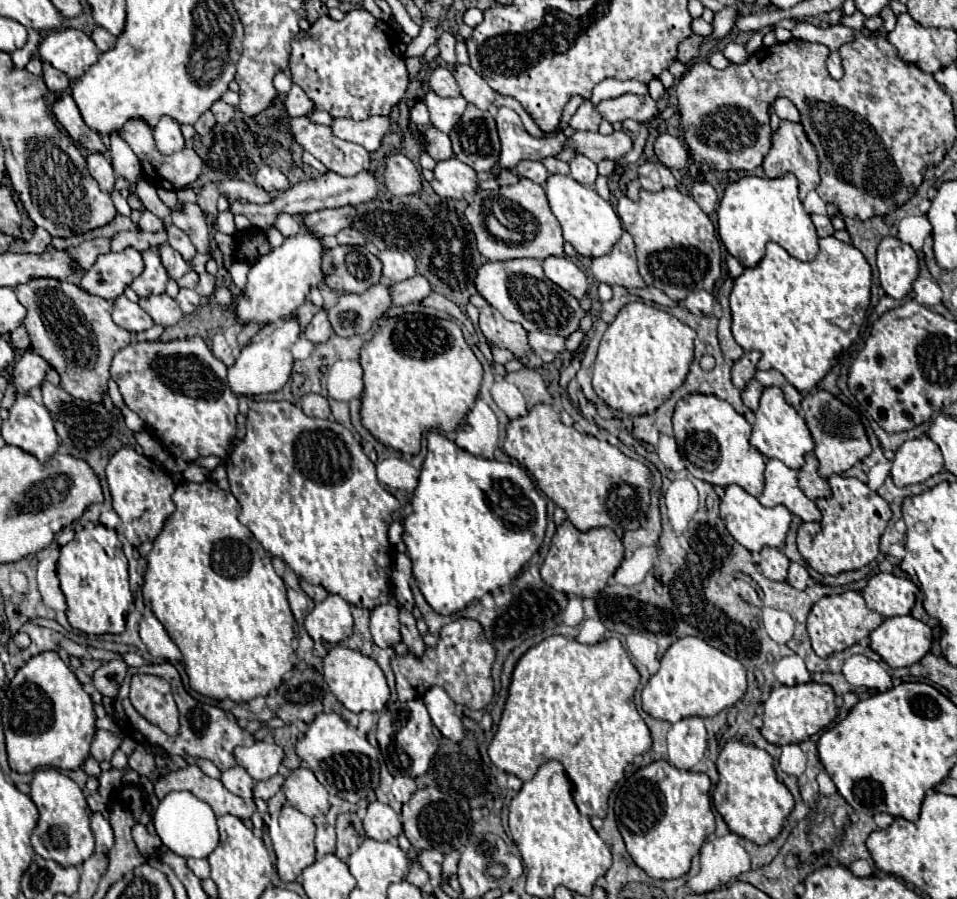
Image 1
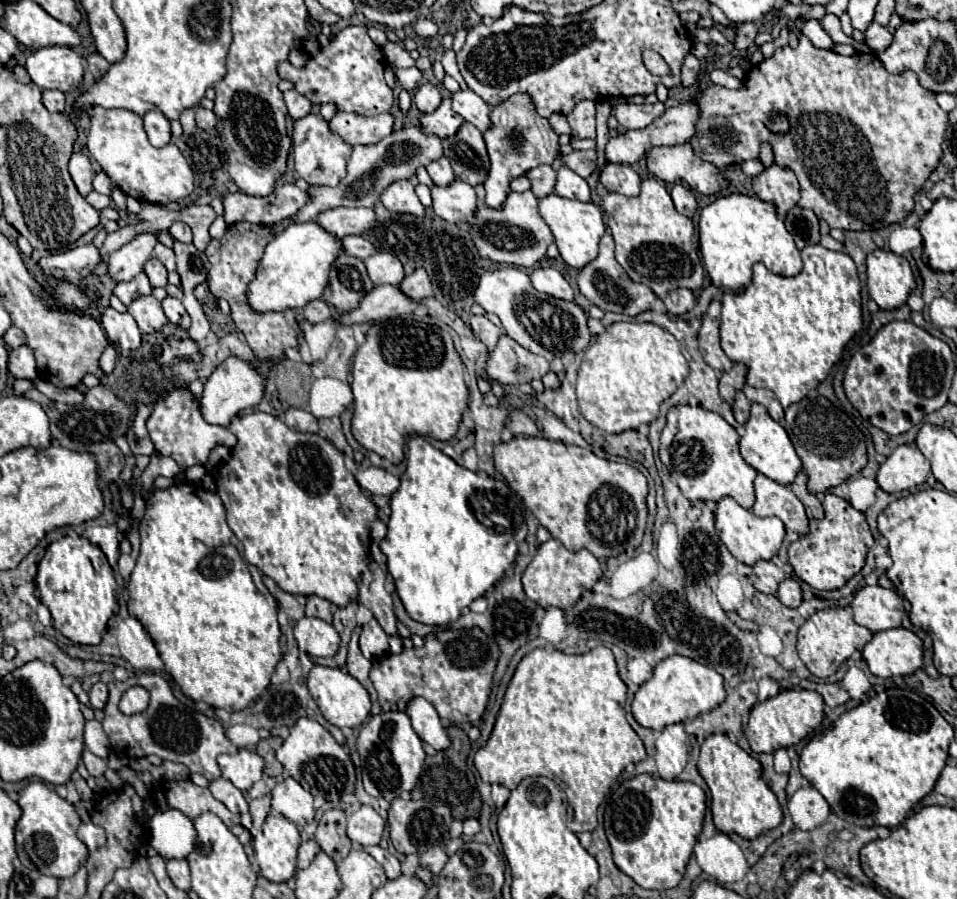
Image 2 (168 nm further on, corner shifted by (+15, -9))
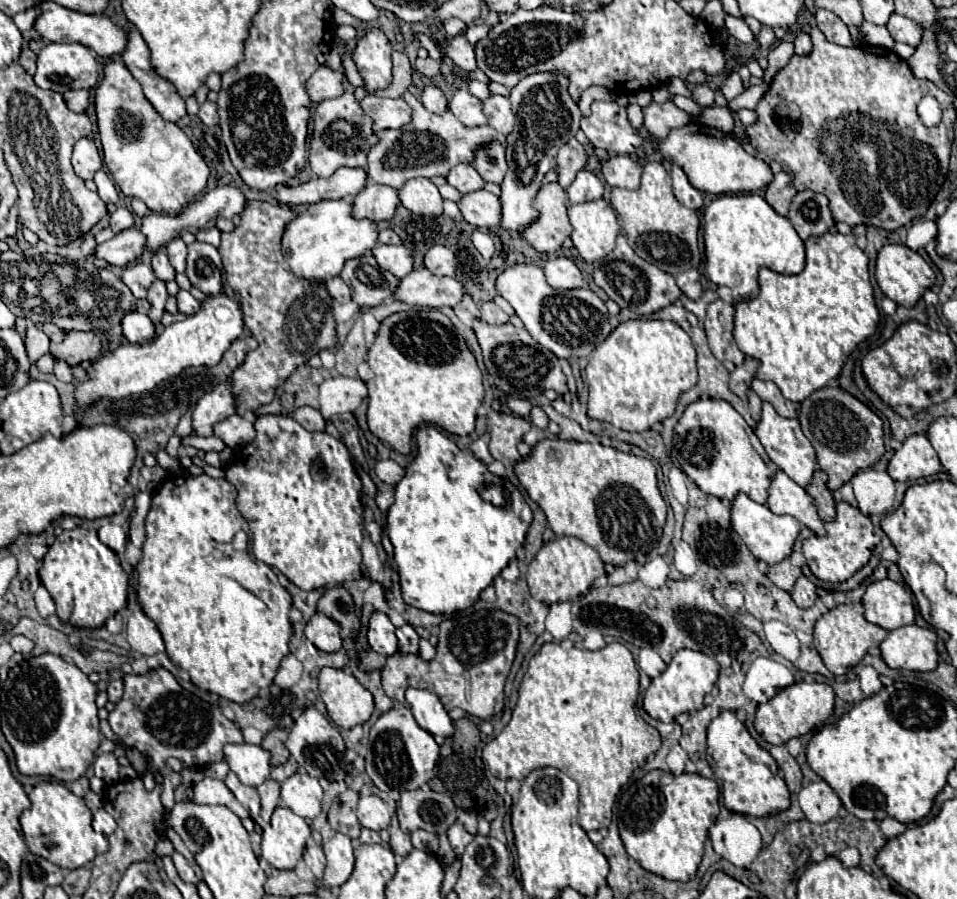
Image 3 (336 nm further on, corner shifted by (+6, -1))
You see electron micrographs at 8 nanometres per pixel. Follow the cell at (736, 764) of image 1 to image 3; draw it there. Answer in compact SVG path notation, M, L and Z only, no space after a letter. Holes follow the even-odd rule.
M721 711L707 729L707 761L723 781L723 803L729 811L743 815L773 815L789 807L789 789L777 773L775 759L759 747L759 743L749 735L745 725L737 719L735 711Z

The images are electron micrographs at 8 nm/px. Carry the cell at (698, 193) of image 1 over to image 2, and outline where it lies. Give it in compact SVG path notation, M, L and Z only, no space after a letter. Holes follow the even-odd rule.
M674 185L672 191L670 191L670 195L672 195L674 207L676 207L678 213L682 213L686 217L692 217L694 215L694 211L696 211L698 205L696 205L696 199L694 199L694 195L692 195L692 191L688 187Z

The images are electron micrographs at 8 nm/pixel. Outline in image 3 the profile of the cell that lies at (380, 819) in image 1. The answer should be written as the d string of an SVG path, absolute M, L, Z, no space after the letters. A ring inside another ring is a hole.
M369 795L369 797L361 797L359 805L357 805L357 819L363 827L373 829L373 831L381 831L389 827L391 821L391 811L387 809L385 801L377 795Z

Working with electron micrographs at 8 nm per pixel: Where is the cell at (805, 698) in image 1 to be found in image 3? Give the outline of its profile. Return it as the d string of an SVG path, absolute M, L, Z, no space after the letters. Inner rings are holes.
M803 681L803 683L793 683L779 691L773 699L757 707L757 717L755 717L755 729L757 733L771 745L783 745L793 737L801 737L813 729L817 729L825 719L833 715L833 703L835 703L835 693L831 685L827 683L817 683L817 681Z

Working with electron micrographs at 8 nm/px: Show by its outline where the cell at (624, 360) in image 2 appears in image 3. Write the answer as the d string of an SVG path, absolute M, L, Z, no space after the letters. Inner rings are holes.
M653 319L619 323L619 327L595 347L587 363L587 415L597 421L607 421L623 431L651 429L655 423L675 413L683 391L695 387L695 359L691 339L677 323Z

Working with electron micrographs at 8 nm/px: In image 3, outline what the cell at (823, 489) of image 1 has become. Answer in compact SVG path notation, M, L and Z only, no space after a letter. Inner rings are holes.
M815 471L813 483L807 489L807 493L815 499L815 505L819 509L819 517L823 521L833 521L835 519L835 499L833 499L833 493L825 487L825 483L827 483L827 473Z

